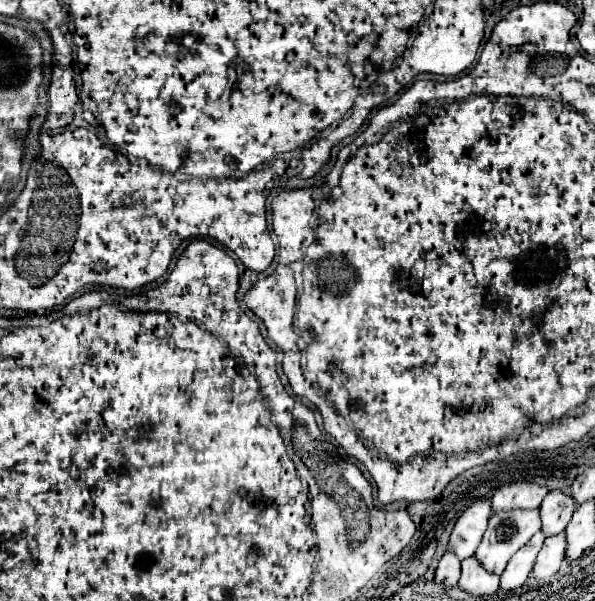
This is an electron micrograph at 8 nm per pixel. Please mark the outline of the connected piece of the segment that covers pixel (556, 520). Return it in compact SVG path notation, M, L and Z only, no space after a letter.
M552 490L540 506L542 530L546 532L546 536L554 536L556 532L562 532L568 520L572 518L574 510L576 510L576 502L570 494L562 490Z

